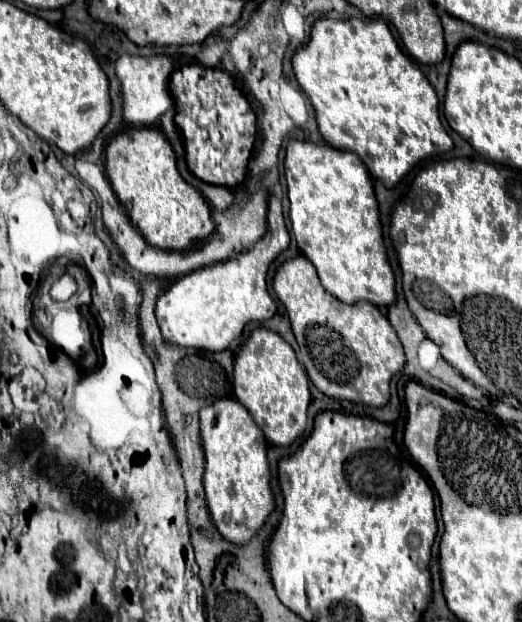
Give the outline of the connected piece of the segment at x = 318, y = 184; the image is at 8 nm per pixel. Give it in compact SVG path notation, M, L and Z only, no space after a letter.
M290 140L284 168L292 232L302 254L316 266L322 286L344 304L366 300L378 308L392 306L398 300L396 280L388 262L378 200L366 164L354 152Z

